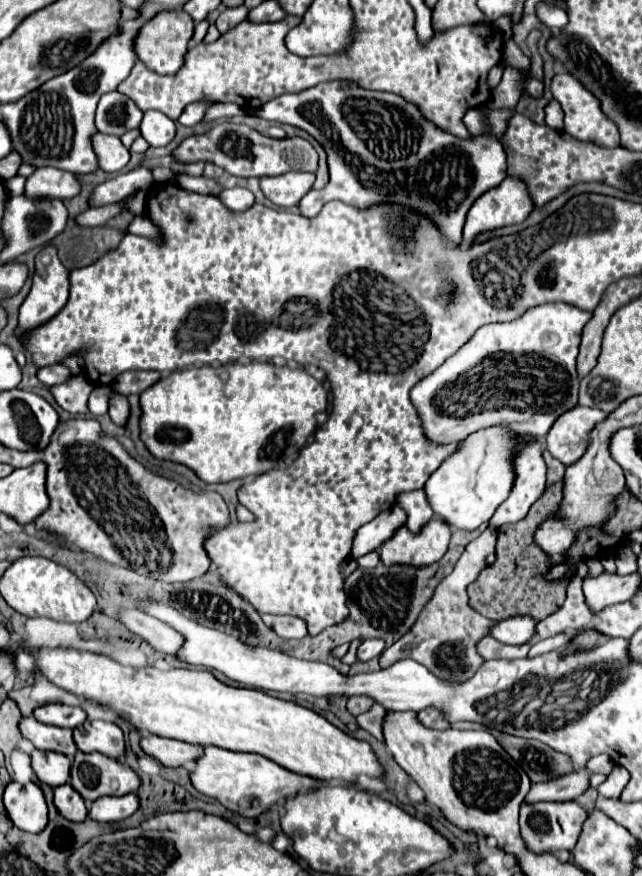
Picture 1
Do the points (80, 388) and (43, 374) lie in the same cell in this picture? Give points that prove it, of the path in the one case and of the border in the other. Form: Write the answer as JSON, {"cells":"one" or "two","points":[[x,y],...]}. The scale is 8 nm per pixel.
{"cells":"two","points":[[49,388],[61,386],[62,383],[69,382],[71,378],[76,377],[76,374]]}

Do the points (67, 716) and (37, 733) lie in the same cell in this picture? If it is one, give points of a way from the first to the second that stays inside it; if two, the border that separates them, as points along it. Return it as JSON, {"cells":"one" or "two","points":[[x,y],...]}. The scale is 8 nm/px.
{"cells":"two","points":[[33,716],[44,725],[53,725],[56,727],[63,727],[73,730]]}

